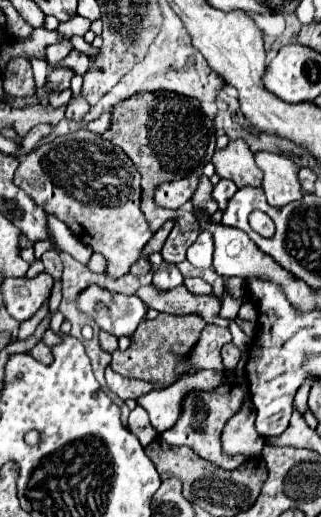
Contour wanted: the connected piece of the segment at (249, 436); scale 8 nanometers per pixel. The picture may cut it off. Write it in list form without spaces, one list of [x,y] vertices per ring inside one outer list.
[[[243,406],[243,410],[237,412],[229,420],[229,424],[227,424],[225,432],[223,432],[223,450],[227,454],[243,454],[247,458],[257,458],[261,454],[263,446],[265,446],[265,438],[257,436],[257,430],[255,430],[255,412],[253,412],[251,406]]]

